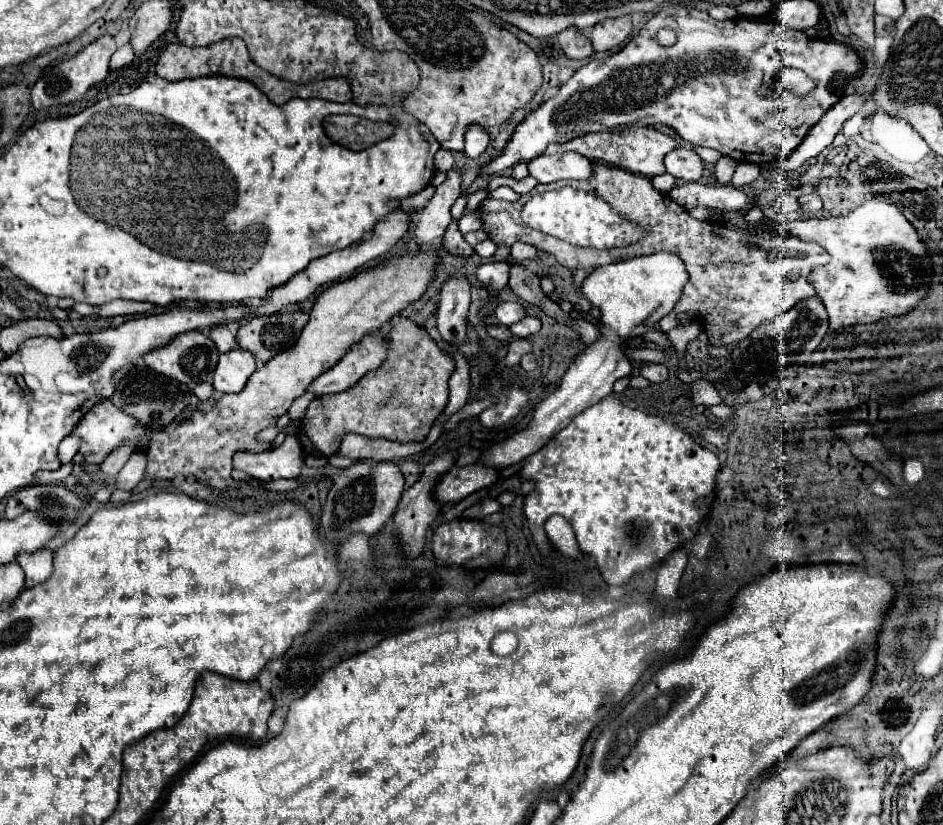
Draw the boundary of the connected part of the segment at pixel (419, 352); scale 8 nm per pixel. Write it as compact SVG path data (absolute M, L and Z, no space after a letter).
M393 317L389 331L389 357L375 371L343 393L315 397L299 423L297 437L303 449L315 457L331 457L345 433L385 437L397 443L421 443L427 439L433 421L443 413L449 397L449 377L455 371L453 359L437 347L425 327L407 317Z

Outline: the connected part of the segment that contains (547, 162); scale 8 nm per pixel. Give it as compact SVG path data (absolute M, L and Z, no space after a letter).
M555 153L555 155L539 155L529 163L529 175L539 183L555 183L569 179L591 179L593 177L593 161L579 153Z

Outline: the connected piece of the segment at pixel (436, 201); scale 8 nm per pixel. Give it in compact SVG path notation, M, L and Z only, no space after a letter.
M453 169L447 173L447 179L437 187L437 193L419 215L415 239L421 245L439 243L443 239L445 229L453 219L449 209L459 195L461 195L461 171Z

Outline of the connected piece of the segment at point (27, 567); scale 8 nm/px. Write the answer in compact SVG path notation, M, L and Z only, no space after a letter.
M37 549L33 553L19 553L17 563L25 571L25 587L35 587L53 573L53 551Z

